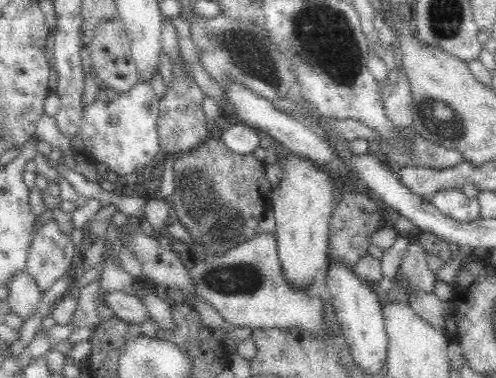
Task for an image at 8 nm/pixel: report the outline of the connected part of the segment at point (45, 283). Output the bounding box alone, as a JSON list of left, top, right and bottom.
[24,218,77,295]

